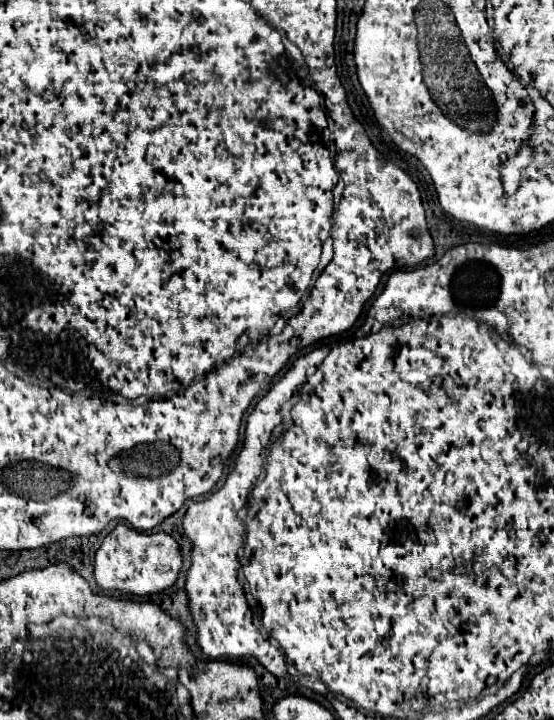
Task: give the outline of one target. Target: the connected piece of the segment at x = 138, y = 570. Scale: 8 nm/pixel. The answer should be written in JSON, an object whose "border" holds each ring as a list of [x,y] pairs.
{"border":[[[117,524],[103,540],[95,554],[95,580],[103,590],[129,592],[137,596],[163,592],[175,584],[183,566],[177,540],[165,532],[137,532],[127,524]]]}

